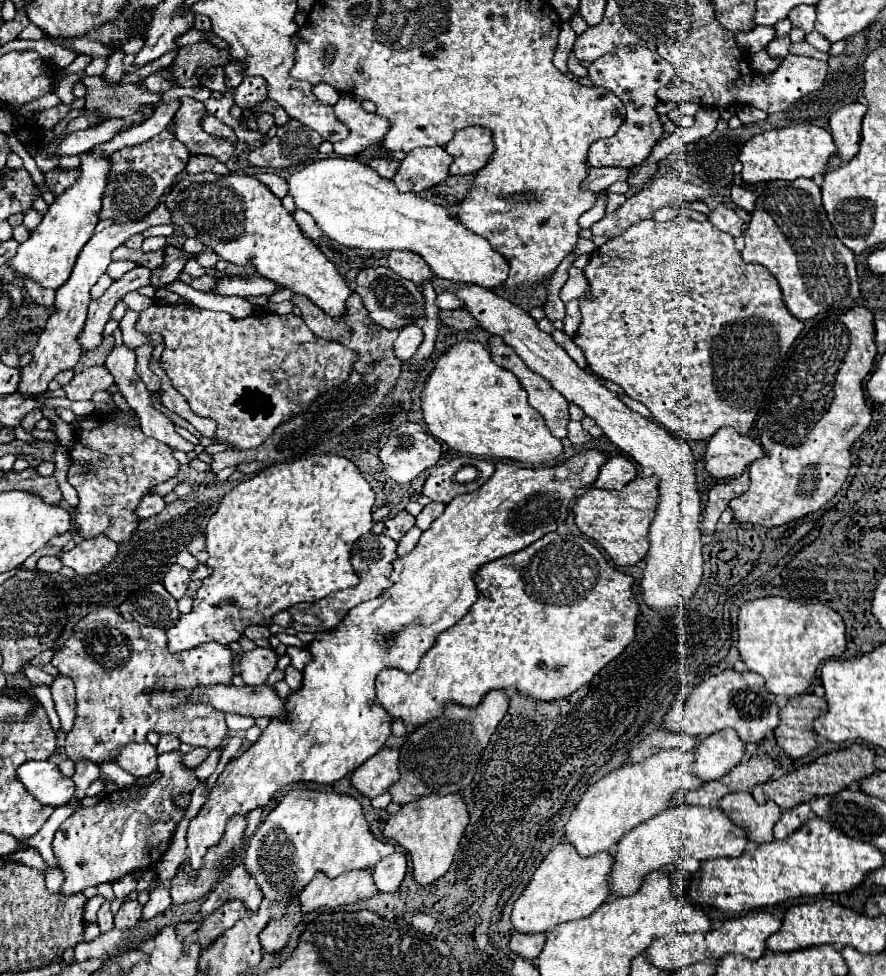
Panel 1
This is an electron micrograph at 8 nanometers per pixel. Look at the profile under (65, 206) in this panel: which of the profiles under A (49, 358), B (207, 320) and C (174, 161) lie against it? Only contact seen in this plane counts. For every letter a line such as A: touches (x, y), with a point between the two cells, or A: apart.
A: touches (74, 263)
B: apart
C: touches (105, 188)

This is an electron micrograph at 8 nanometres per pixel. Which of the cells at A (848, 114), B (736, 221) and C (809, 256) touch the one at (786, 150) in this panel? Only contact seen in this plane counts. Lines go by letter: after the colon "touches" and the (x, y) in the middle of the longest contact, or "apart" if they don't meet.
A: touches (833, 141)
B: apart
C: touches (788, 180)

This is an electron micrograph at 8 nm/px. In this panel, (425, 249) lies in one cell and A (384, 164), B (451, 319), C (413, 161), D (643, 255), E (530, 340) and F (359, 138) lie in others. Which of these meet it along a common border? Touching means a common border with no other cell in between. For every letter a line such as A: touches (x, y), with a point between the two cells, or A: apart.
A: touches (376, 171)
B: apart
C: touches (404, 191)
D: apart
E: touches (478, 284)
F: touches (349, 156)

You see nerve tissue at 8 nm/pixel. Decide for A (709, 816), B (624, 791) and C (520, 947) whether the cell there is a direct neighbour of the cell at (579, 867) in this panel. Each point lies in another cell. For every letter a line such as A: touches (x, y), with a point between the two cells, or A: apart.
A: touches (608, 873)
B: touches (588, 855)
C: touches (529, 933)

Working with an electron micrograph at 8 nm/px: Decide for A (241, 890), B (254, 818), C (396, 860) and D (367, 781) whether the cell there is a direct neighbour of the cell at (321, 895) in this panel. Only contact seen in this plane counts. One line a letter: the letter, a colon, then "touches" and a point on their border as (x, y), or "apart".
A: apart
B: apart
C: touches (374, 881)
D: apart

